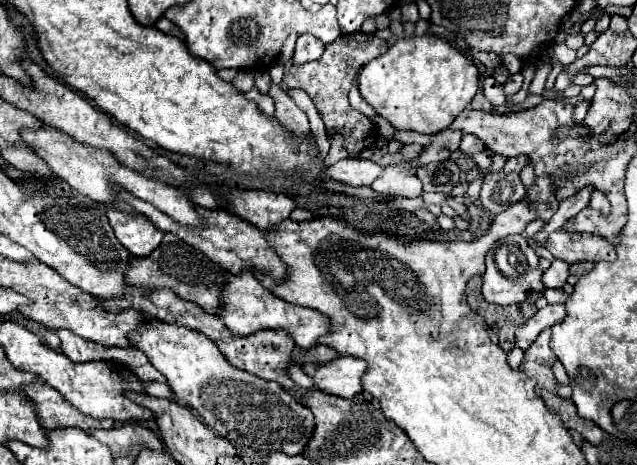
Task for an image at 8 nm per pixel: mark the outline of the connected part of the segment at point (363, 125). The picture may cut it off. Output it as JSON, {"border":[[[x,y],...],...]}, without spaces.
{"border":[[[352,33],[352,35],[340,35],[334,43],[326,45],[326,51],[320,59],[310,61],[308,65],[294,65],[286,71],[286,83],[290,89],[302,89],[308,93],[312,103],[316,105],[326,129],[330,133],[336,133],[344,139],[344,147],[348,153],[360,153],[362,149],[370,147],[378,139],[378,131],[374,123],[362,115],[360,111],[352,109],[348,103],[348,91],[352,87],[354,75],[358,69],[368,63],[374,57],[380,57],[388,49],[388,43],[384,39],[378,39],[376,35],[366,33]]]}

